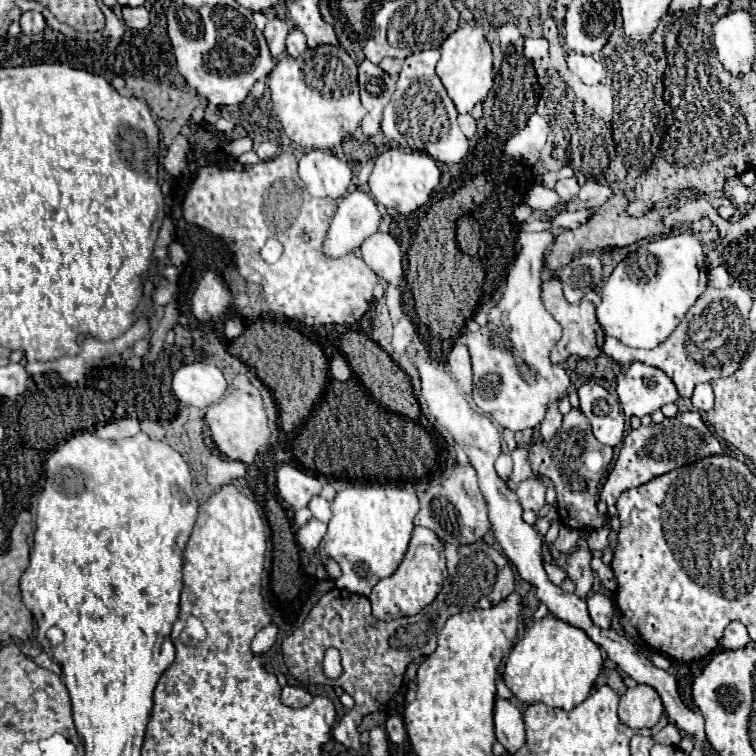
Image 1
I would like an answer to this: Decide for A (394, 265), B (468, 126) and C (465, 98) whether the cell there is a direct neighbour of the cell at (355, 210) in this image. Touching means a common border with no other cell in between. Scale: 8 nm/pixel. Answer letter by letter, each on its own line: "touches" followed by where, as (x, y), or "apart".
A: touches (365, 239)
B: apart
C: apart

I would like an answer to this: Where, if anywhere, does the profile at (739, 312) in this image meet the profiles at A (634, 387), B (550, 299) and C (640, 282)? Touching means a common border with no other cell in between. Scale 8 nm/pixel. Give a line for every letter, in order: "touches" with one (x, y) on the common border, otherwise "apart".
A: touches (658, 369)
B: touches (603, 344)
C: touches (667, 337)

